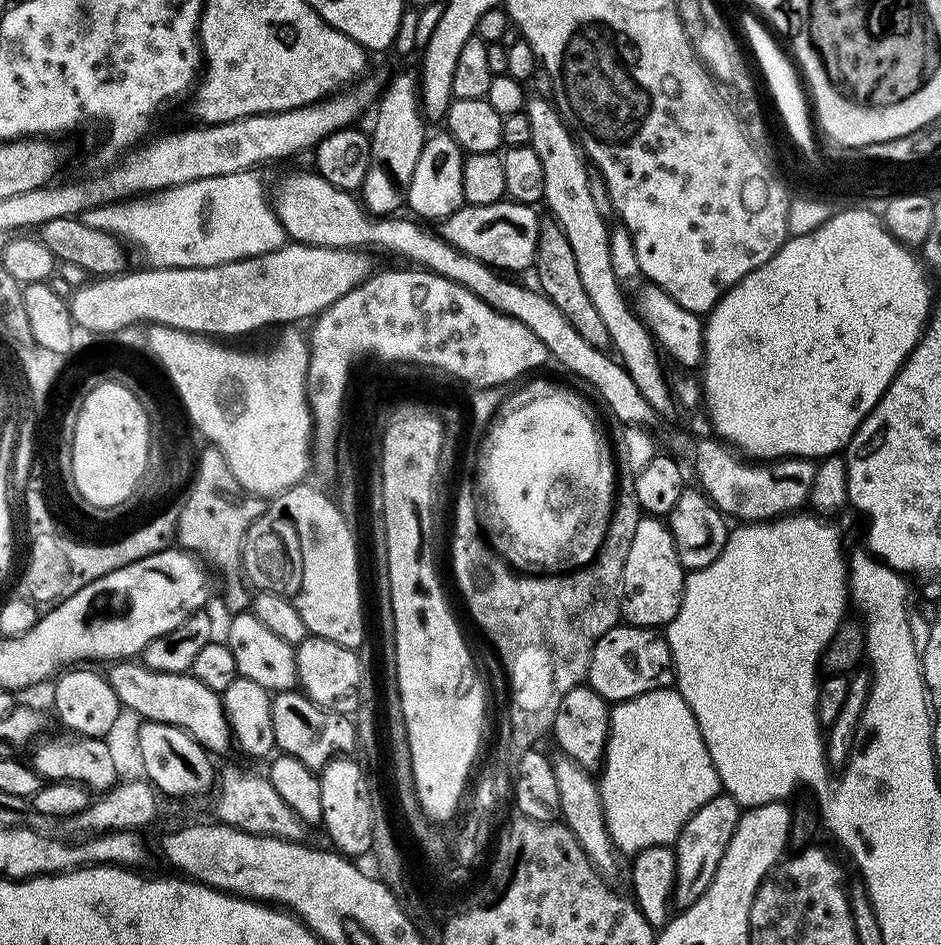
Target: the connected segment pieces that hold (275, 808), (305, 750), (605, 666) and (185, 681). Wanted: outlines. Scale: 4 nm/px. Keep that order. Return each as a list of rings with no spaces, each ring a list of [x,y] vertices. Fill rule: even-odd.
[[[220,768],[218,779],[214,785],[216,794],[215,819],[222,824],[229,824],[243,832],[255,836],[276,836],[280,840],[294,840],[297,842],[305,839],[304,835],[310,832],[309,825],[298,818],[290,806],[278,795],[278,790],[267,778],[267,775],[256,772],[247,772],[244,768]]]
[[[299,690],[278,692],[272,696],[272,721],[276,748],[285,756],[298,758],[307,768],[319,770],[331,760],[357,751],[356,726],[352,716],[328,712]]]
[[[621,622],[615,624],[610,630],[606,630],[606,634],[602,634],[602,638],[598,638],[596,645],[592,647],[586,684],[606,701],[619,702],[638,698],[647,692],[673,687],[675,683],[676,674],[671,650],[668,649],[665,637],[655,628],[639,628],[633,624]]]
[[[135,659],[117,660],[107,669],[106,675],[114,694],[118,694],[121,709],[133,712],[144,722],[162,722],[178,726],[186,731],[209,753],[228,752],[234,748],[232,728],[224,715],[221,693],[202,686],[198,678],[188,672],[158,672],[150,670],[143,662]]]

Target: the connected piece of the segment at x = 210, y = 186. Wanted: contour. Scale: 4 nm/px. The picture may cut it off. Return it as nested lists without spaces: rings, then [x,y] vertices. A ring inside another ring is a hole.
[[[249,170],[186,182],[145,195],[143,198],[88,208],[80,213],[78,219],[94,230],[109,232],[125,245],[133,244],[149,260],[149,265],[158,268],[216,267],[219,264],[233,263],[235,260],[252,260],[255,256],[277,251],[286,243],[284,227],[280,225],[276,210],[270,203],[269,193],[266,188],[264,192],[264,184],[256,174]]]

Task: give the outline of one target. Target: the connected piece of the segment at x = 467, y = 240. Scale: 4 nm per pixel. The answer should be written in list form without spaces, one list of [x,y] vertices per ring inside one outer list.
[[[513,200],[488,204],[465,203],[439,225],[438,234],[460,252],[478,258],[488,267],[502,272],[531,269],[535,263],[537,235],[541,225],[536,211],[531,205]]]

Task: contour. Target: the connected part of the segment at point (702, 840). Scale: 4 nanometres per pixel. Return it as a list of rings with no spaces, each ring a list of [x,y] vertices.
[[[721,794],[710,798],[706,806],[702,806],[688,819],[674,845],[676,885],[672,891],[672,899],[677,909],[689,908],[694,902],[698,902],[698,898],[702,898],[718,870],[718,862],[722,862],[722,854],[726,854],[726,846],[730,846],[730,838],[741,815],[741,804],[734,797]]]

